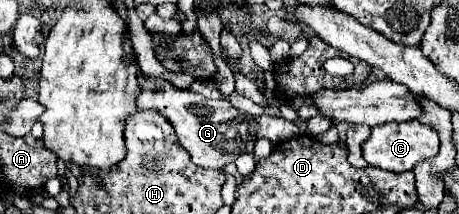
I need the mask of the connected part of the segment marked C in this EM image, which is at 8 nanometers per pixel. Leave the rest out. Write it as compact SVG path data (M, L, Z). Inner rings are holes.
M417 119L403 123L383 123L373 127L371 137L363 143L363 157L371 167L379 167L393 173L403 173L413 169L419 161L431 159L439 151L439 135L433 127L419 123Z

